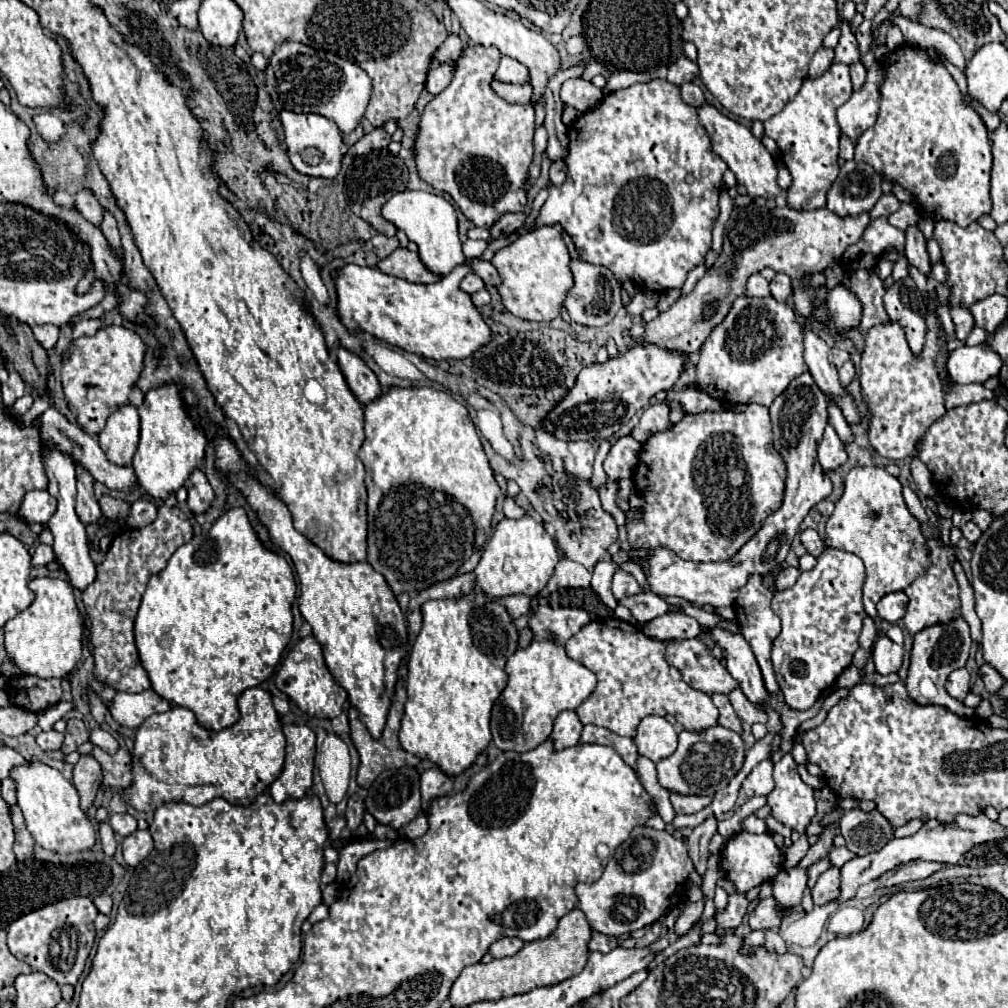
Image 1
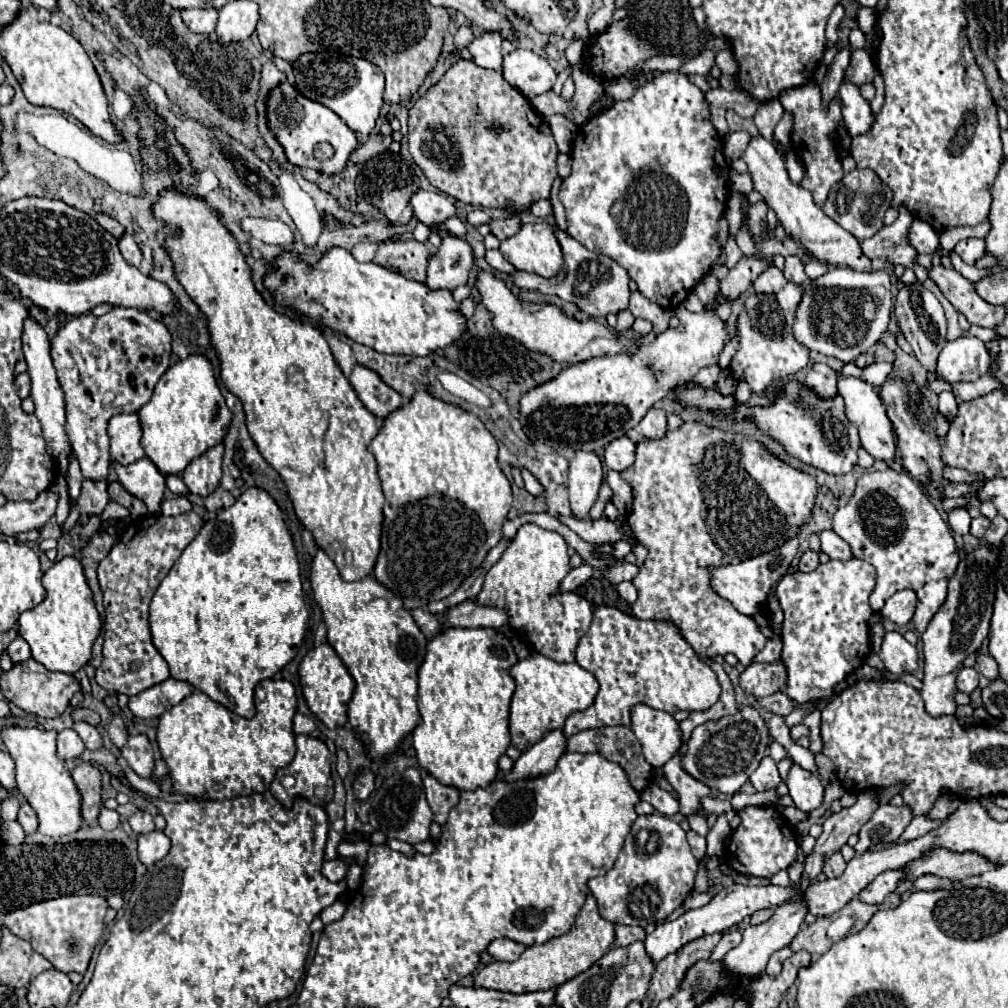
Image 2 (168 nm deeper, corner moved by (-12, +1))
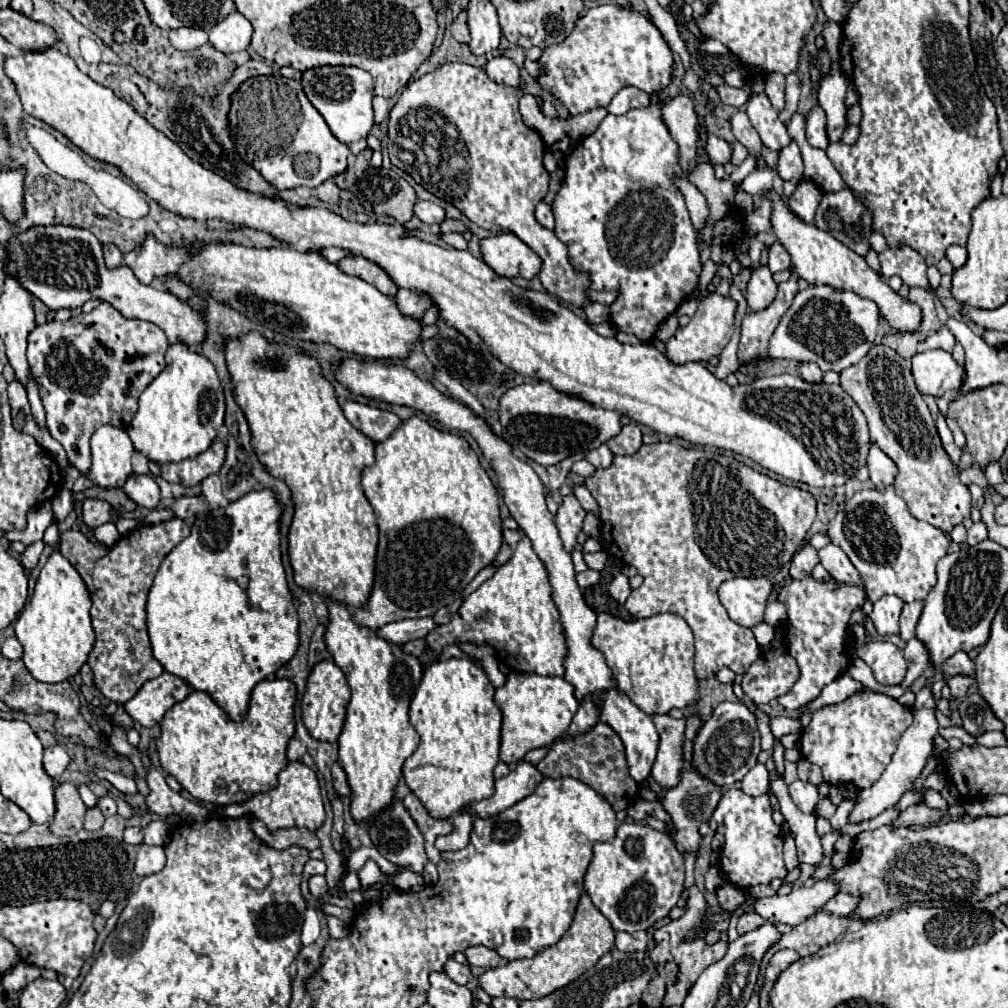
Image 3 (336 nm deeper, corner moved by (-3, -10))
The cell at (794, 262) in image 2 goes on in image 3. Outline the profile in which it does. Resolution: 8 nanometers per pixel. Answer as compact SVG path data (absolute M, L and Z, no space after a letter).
M774 243L770 247L770 259L768 259L768 269L772 273L780 273L780 271L786 271L790 269L792 263L790 263L790 255L788 251L780 245L780 243Z

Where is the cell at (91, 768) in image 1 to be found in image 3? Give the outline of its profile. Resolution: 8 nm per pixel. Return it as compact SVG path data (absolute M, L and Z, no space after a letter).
M60 783L56 787L56 815L50 825L56 835L74 835L82 829L86 805L80 799L74 783Z

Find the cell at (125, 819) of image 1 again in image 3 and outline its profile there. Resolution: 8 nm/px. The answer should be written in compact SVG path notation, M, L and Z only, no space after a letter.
M128 827L124 831L124 843L130 843L130 845L140 845L144 839L142 835L142 829L140 827Z

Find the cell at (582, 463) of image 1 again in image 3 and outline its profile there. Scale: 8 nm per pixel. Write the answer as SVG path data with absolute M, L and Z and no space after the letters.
M574 493L566 495L558 513L556 513L556 527L560 531L560 539L564 543L566 551L572 551L576 545L576 537L582 531L582 521L586 517L586 511L580 507Z

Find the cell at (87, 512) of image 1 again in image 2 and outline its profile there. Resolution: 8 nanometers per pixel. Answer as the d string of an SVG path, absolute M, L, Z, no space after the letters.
M115 306L111 312L103 316L83 314L71 316L55 336L51 338L51 360L57 370L57 380L65 392L65 412L67 424L65 432L69 436L71 448L81 464L81 472L85 478L107 478L109 472L109 436L107 436L107 422L113 414L125 412L139 412L153 394L153 386L163 376L163 372L171 364L171 334L167 326L153 318L147 312L137 308L123 308Z

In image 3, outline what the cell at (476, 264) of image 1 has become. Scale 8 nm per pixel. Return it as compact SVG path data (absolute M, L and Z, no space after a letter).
M448 63L440 69L420 77L402 93L400 101L390 111L390 129L388 129L388 153L394 167L408 173L418 185L426 191L452 203L460 209L472 223L488 231L510 231L518 235L534 253L542 259L540 281L544 291L562 299L568 305L584 309L590 305L588 289L592 279L584 275L584 271L576 271L570 265L566 245L554 235L554 231L544 229L534 219L534 207L546 197L548 193L548 171L544 169L542 157L546 153L546 143L540 133L528 125L524 125L522 115L518 111L520 91L512 87L498 85L490 81L484 69L464 65L464 63Z

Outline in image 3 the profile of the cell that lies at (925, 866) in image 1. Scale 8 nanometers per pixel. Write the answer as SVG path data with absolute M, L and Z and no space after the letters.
M838 893L834 895L826 905L824 905L824 911L832 913L832 915L850 915L856 911L860 903L860 897L858 895L848 895L848 893Z

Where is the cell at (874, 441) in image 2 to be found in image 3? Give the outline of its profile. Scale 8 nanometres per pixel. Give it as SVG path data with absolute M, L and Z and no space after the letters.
M870 443L866 467L870 471L870 481L874 483L874 487L878 491L882 491L884 487L894 483L896 465L894 465L894 461L880 447L876 447L876 443Z

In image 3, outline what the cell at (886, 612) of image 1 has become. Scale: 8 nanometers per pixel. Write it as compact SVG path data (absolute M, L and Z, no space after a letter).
M884 595L880 601L874 603L874 611L870 615L876 631L880 635L898 635L898 619L900 611L904 607L902 599L896 599L896 595Z

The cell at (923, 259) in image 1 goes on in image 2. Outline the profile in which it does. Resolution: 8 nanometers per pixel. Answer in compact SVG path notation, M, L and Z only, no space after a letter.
M941 264L931 268L929 278L939 286L939 290L945 294L945 298L967 316L971 324L995 328L1005 320L1005 306L993 306L985 302L973 288L973 284L963 278L953 268L943 268Z

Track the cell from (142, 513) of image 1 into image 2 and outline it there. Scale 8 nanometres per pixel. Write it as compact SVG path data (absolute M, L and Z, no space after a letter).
M177 496L173 500L163 500L161 504L161 514L163 516L177 516L183 512L189 512L193 508L193 504L189 502L187 496Z

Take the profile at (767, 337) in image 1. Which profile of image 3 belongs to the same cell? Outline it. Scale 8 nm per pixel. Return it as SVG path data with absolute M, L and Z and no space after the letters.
M792 275L790 281L778 285L778 295L762 311L754 311L744 315L742 319L742 337L738 347L738 361L740 361L740 373L754 379L760 371L758 363L764 359L770 359L768 355L768 341L772 337L772 331L776 329L780 317L786 313L786 309L792 305L794 295L798 293L796 277Z

